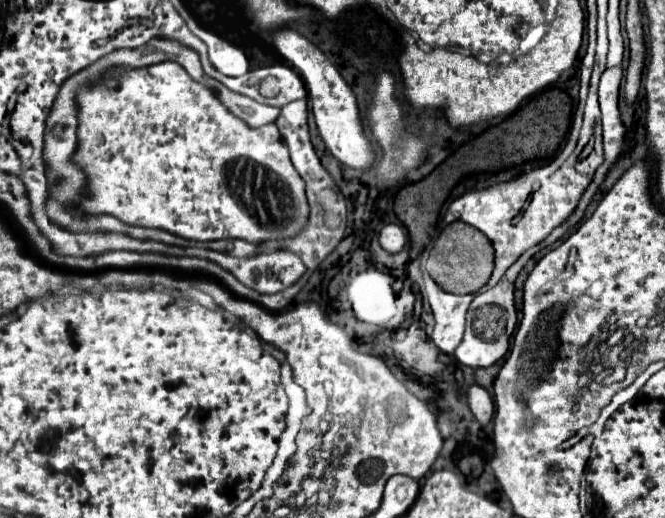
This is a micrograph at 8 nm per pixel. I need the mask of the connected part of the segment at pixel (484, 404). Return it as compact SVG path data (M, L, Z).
M473 383L473 385L467 389L467 403L469 403L471 413L475 415L475 419L477 419L481 425L487 425L487 423L493 419L493 411L495 411L493 399L491 399L491 395L489 395L481 385Z

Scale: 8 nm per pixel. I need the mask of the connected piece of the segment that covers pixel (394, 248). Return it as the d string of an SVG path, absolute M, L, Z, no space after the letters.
M385 225L379 233L379 243L387 253L399 253L407 245L407 231L403 225Z

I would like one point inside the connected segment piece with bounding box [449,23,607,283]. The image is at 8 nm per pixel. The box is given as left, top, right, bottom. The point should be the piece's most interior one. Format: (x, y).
(492, 210)

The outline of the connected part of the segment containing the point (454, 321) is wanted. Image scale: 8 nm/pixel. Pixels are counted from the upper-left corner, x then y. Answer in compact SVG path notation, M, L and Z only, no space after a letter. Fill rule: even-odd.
M423 271L425 291L429 297L431 311L435 315L435 329L433 329L433 343L447 355L451 355L457 345L463 341L466 313L469 306L459 308L459 296L455 293L443 291L425 271Z

